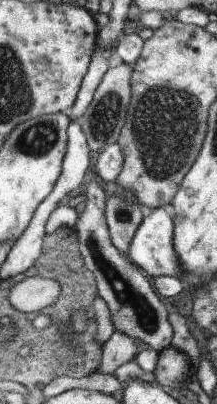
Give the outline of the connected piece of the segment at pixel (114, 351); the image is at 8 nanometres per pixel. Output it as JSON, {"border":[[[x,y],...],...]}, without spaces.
{"border":[[[116,329],[103,347],[102,363],[98,371],[115,375],[122,365],[130,363],[138,354],[138,341]]]}

